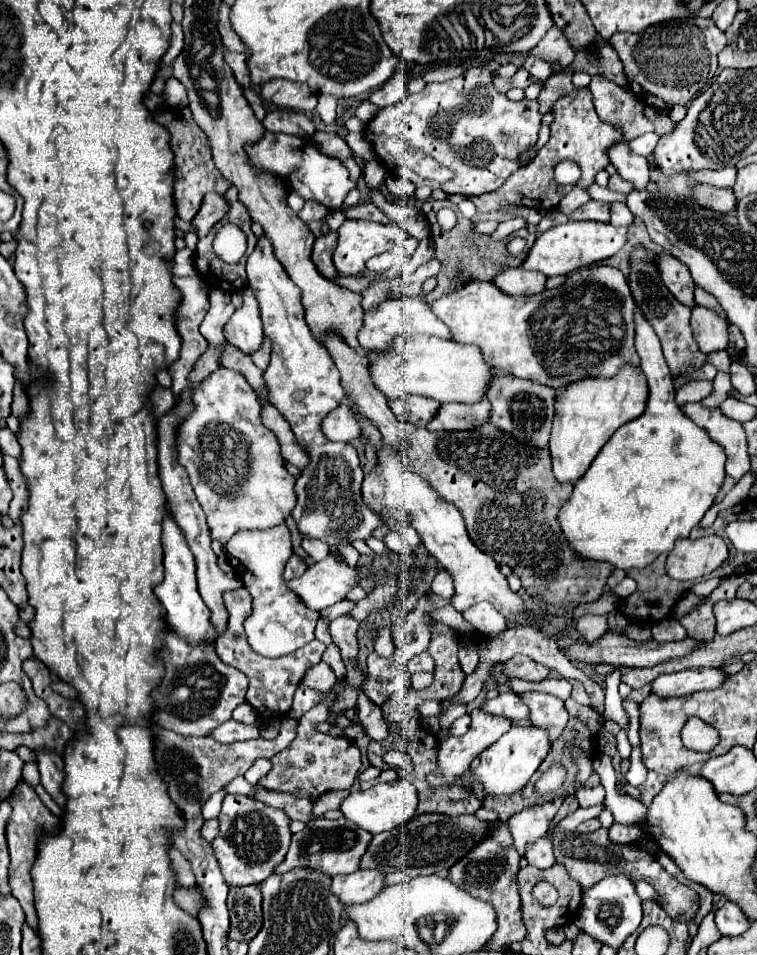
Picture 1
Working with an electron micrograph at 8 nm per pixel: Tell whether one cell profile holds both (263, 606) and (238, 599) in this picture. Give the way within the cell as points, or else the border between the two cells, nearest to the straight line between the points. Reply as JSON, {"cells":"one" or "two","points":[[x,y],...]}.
{"cells":"two","points":[[244,587],[247,588],[254,600],[252,616],[245,620],[244,629],[249,644],[255,652],[269,658],[285,657],[304,648],[314,639]]}

